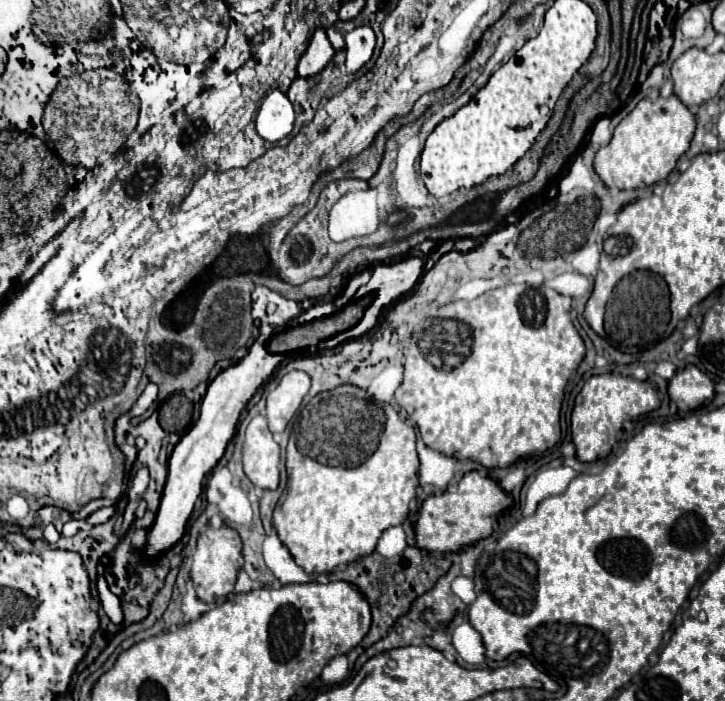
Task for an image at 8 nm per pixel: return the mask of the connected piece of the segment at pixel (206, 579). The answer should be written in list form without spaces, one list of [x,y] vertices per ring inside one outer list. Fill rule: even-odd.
[[[207,528],[199,540],[197,540],[197,550],[193,554],[191,562],[191,582],[195,586],[197,598],[209,606],[215,606],[219,600],[229,596],[235,588],[239,564],[241,564],[241,538],[233,528]]]

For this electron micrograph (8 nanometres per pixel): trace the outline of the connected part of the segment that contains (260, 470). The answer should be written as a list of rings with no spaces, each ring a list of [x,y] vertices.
[[[255,416],[249,422],[249,426],[245,430],[245,442],[243,442],[243,464],[245,464],[247,478],[257,488],[275,490],[279,486],[279,447],[281,452],[285,439],[290,437],[291,429],[292,425],[287,424],[283,432],[269,432],[265,416]]]

